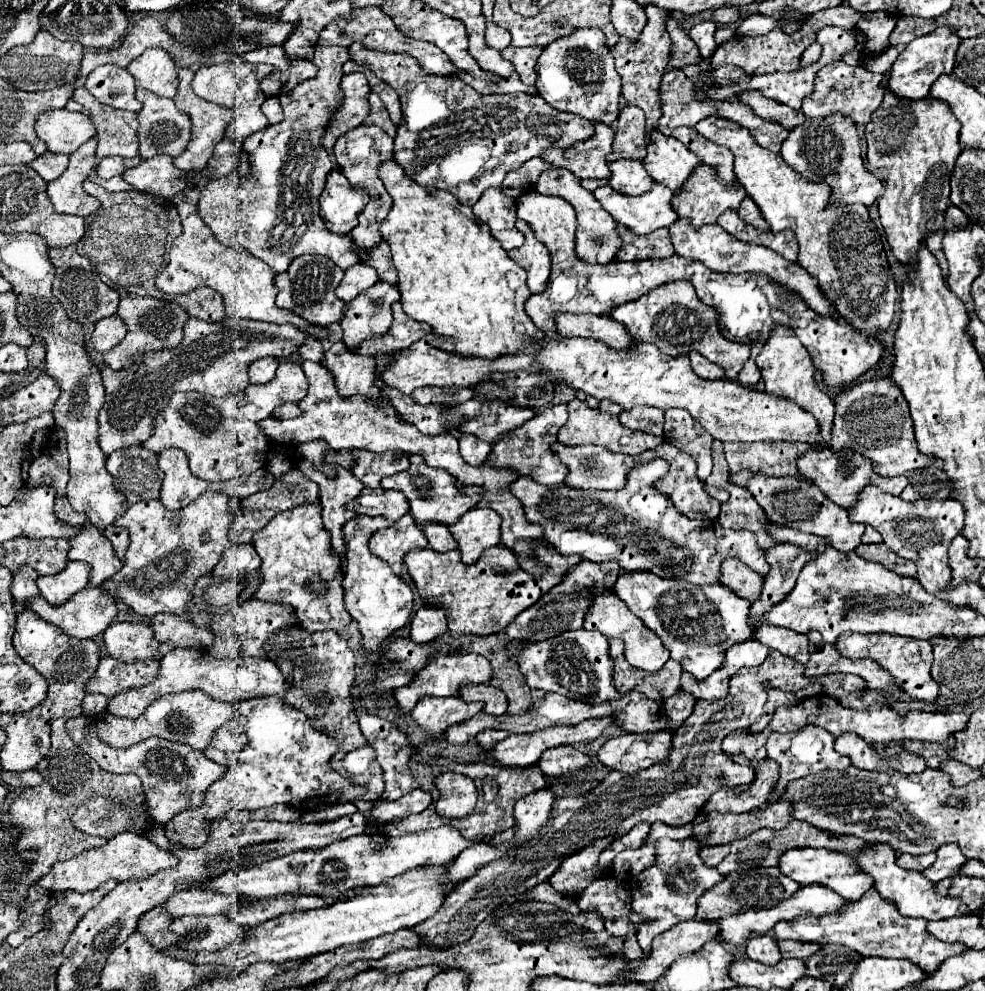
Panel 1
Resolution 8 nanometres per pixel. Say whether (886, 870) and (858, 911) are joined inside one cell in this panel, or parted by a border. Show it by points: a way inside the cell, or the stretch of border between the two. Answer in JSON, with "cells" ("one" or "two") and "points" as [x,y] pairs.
{"cells":"two","points":[[873,887],[875,890],[878,890],[878,893],[883,898],[888,898],[896,903],[902,915],[925,918],[928,921]]}

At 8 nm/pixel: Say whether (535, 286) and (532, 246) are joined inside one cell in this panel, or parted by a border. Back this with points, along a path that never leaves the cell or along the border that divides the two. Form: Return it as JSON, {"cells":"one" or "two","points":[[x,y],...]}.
{"cells":"one","points":[[533,272]]}

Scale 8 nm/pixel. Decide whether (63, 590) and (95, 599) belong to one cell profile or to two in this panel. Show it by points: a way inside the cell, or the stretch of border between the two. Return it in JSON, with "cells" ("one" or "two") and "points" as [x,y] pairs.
{"cells":"two","points":[[40,595],[51,606],[62,606],[75,596],[77,592],[80,592],[89,585]]}

